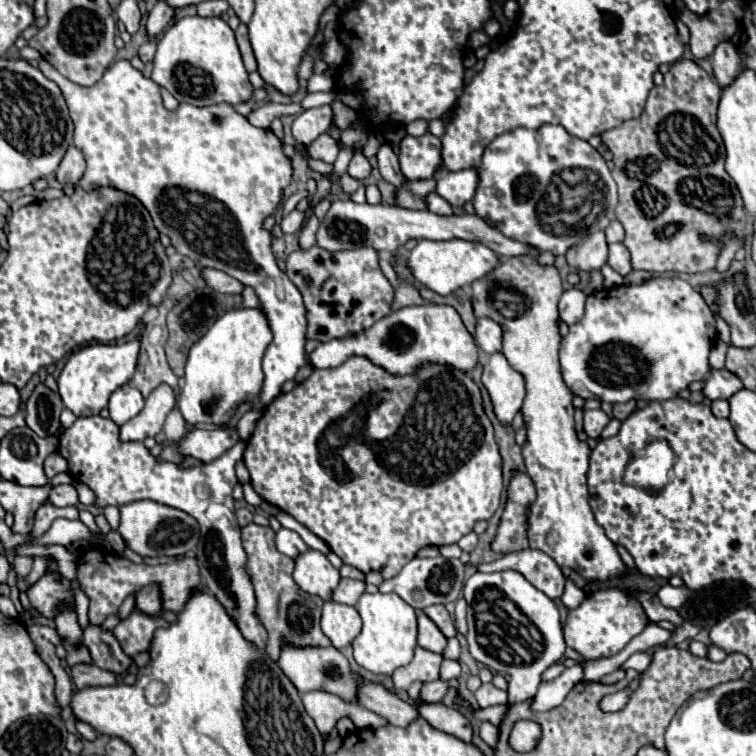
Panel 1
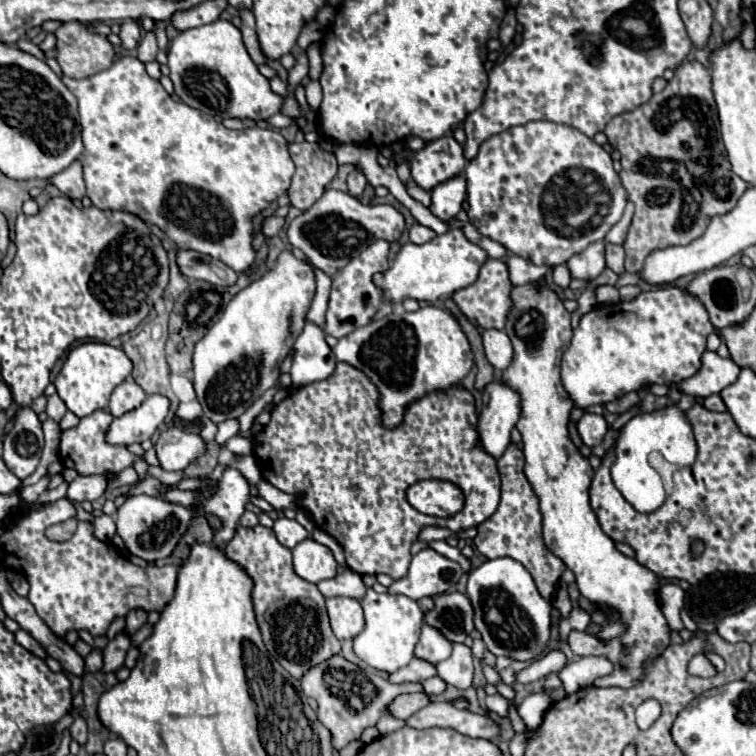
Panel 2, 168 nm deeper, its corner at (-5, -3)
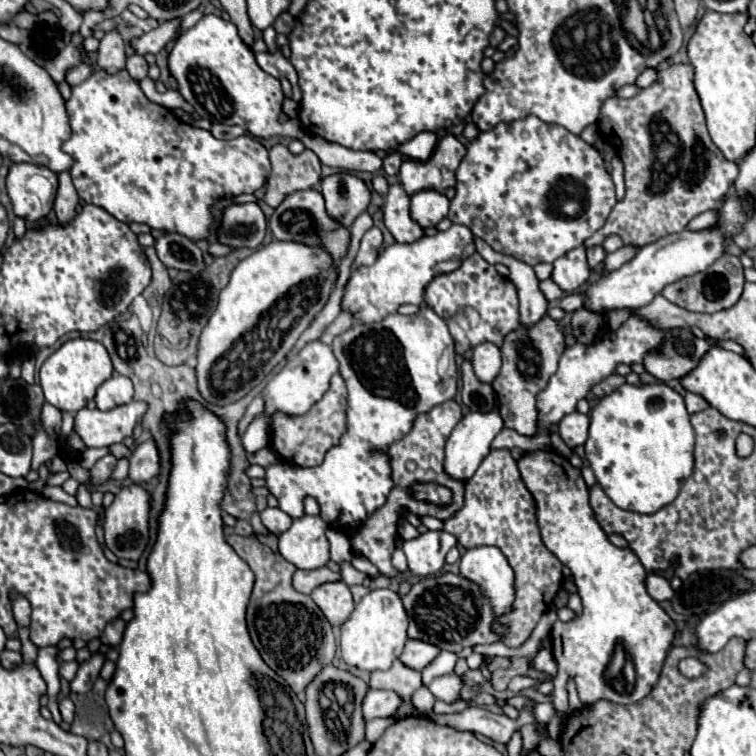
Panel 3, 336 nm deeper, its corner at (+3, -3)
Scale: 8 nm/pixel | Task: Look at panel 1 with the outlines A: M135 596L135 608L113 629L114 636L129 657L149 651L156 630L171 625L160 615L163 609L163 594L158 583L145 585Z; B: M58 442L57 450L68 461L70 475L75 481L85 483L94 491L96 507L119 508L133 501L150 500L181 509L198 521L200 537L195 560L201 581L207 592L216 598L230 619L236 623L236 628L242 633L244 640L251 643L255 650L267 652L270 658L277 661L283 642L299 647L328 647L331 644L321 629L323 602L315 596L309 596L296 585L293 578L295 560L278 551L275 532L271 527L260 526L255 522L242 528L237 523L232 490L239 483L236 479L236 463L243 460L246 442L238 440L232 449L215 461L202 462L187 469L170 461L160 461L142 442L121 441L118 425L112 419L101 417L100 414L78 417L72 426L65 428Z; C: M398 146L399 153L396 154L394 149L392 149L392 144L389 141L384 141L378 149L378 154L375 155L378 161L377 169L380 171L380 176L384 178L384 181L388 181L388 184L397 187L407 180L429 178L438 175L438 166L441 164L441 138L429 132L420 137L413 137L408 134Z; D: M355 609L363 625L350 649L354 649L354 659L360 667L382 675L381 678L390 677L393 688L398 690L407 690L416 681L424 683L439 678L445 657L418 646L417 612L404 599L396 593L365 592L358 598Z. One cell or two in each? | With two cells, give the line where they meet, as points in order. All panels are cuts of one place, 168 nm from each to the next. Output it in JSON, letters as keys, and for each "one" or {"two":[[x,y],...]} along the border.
{"A":{"two":[[135,608],[148,614],[159,615]]},"B":{"two":[[241,528],[241,545],[255,595],[255,612],[267,633],[267,651]]},"C":{"two":[[397,154],[400,172],[407,179]]},"D":{"two":[[417,645],[413,650],[411,659],[389,676]]}}

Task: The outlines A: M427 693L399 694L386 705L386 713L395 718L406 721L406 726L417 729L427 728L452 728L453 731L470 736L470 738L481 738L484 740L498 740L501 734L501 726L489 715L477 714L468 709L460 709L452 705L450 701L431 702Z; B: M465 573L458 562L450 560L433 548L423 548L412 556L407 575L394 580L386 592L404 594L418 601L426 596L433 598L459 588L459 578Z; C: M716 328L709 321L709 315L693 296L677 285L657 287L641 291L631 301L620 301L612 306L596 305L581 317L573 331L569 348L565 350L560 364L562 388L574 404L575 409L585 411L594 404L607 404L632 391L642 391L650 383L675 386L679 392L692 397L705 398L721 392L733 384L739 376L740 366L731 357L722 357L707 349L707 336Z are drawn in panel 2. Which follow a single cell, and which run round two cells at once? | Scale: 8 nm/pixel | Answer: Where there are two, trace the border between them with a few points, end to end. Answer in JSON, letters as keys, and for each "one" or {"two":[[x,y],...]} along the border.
{"A":{"two":[[429,700],[417,710],[405,720]]},"B":"one","C":{"two":[[706,348],[701,353],[700,366],[696,371],[689,377],[685,377],[672,385]]}}

